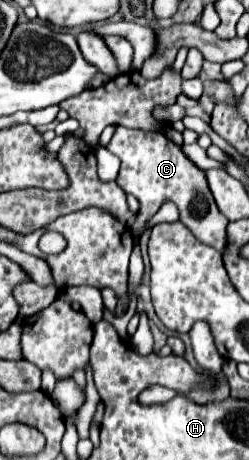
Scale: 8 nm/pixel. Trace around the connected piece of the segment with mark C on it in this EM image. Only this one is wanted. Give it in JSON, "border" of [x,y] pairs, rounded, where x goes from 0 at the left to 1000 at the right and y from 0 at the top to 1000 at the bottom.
{"border":[[[470,278],[430,322],[486,348],[486,370],[470,400],[494,409],[502,422],[534,422],[566,439],[558,470],[526,491],[534,504],[558,504],[574,487],[647,452],[647,443],[679,430],[711,443],[727,483],[823,530],[896,548],[912,535],[904,500],[920,478],[880,461],[847,413],[831,404],[823,378],[735,335],[727,317],[687,309],[671,296],[639,287],[574,287],[526,278]]]}

